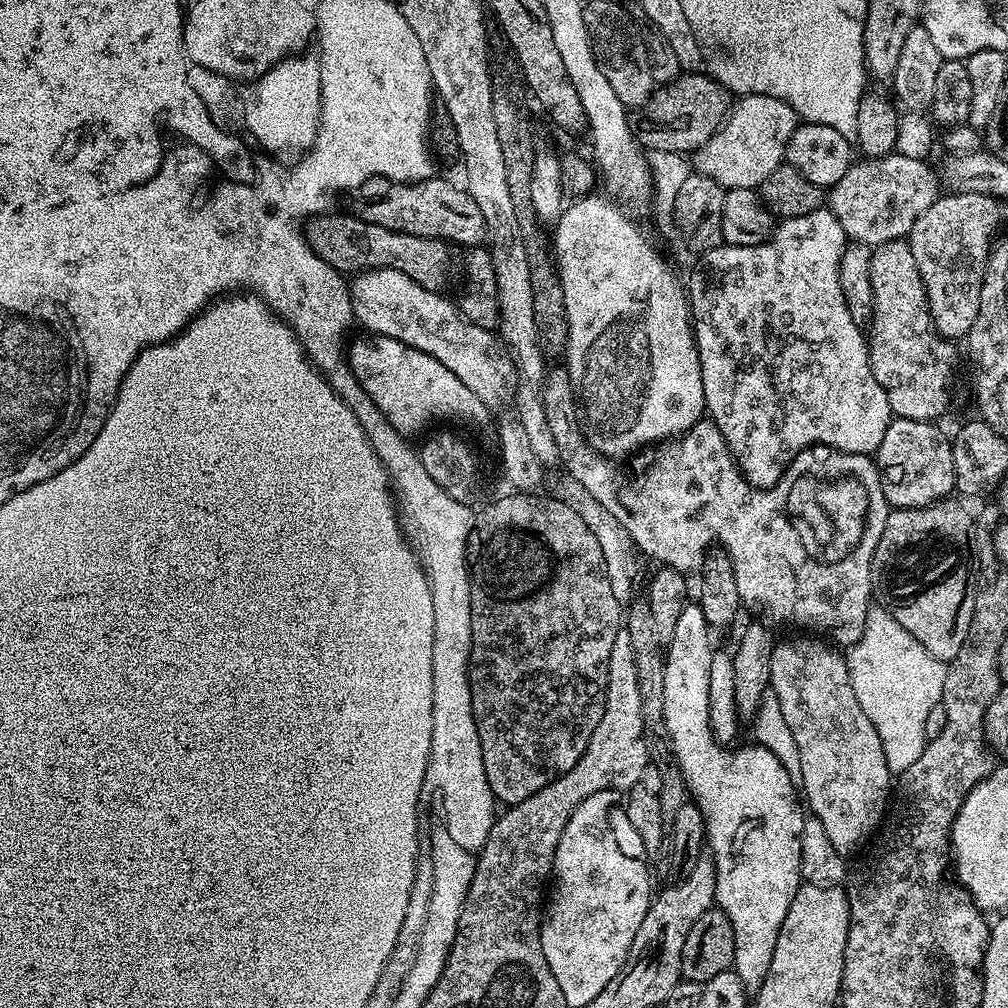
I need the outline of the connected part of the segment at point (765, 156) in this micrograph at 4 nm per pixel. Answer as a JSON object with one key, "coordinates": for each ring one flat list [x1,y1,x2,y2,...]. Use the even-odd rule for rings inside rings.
{"coordinates":[[766,94,741,96,731,105,723,126,701,148,695,149,695,171,714,178,726,190,759,189,776,167,785,163,786,146,796,132,797,123,796,111,782,98]]}

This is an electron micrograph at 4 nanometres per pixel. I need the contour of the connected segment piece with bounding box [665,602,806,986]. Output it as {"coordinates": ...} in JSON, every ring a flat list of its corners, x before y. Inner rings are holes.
{"coordinates":[[685,603,682,614,678,614,676,625,672,627,672,635,666,644,665,659,665,726,671,736,671,749,674,753,674,759,679,764,681,774,687,780,687,791,691,799,704,812,706,821,706,844,710,849,710,855,716,864,716,898,715,903,730,918,734,926,734,958,736,963,734,970,738,975,744,977,744,983,748,986,759,985,761,979,765,976,770,968,770,958,774,958,774,942,778,942,778,930,782,930,782,921,786,918,786,910,790,910,790,902,794,902,794,894,800,889,802,883,800,878,800,855,802,854,802,830,806,819,805,809,802,807,801,797,798,795,797,785,790,782,790,774,786,774,786,766,770,754,770,750,759,746,751,746,741,754,740,760,728,760,728,756,715,744,712,727,708,725,710,718,710,662,714,655,712,649,712,640,710,629,706,622,706,614,701,610,699,603]]}

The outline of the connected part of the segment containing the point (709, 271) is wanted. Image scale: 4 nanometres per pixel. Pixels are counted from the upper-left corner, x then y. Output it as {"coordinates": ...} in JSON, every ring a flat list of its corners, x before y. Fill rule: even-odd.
{"coordinates":[[823,207,814,210,814,214,802,214,789,220,781,219,771,237,760,244,738,246,723,243,718,248,711,248,697,259,700,261,697,262,692,277,686,280,686,299,692,318,696,349,700,355,704,407,718,430,722,430,722,436,726,438,728,449,740,468,740,474,756,488,773,488,792,458,809,444,830,444,843,452,875,454,894,419,890,402,886,398,886,390,878,386,878,378,874,378,874,370,870,366,868,340,865,333,864,336,860,333,863,332,861,325,856,324,854,318,850,318,850,310,842,294,840,263,845,243,842,222,838,222,838,218,834,218,834,214,829,212,827,207]]}

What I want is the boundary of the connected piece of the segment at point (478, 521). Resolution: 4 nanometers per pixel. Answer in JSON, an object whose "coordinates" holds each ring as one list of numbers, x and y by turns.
{"coordinates":[[511,494,485,506,474,516,474,531,468,537,468,562,470,565,470,630,472,649,468,659,468,685,470,702,474,710,474,722,478,726,478,742,482,742,482,766,486,766,486,782,501,805,521,804,546,786,550,786,562,774,569,772,579,762,582,754,594,738,594,730,602,722,602,714,608,699,608,667,610,650,614,638,622,630,621,597,611,589,611,578,607,576,602,546,568,503,560,499,535,500,532,494]]}

